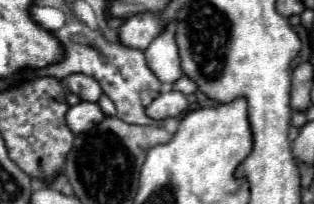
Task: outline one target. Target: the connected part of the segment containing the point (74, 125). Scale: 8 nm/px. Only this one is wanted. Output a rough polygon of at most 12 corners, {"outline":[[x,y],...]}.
{"outline":[[81,101],[67,111],[73,133],[87,133],[103,119],[97,103]]}

